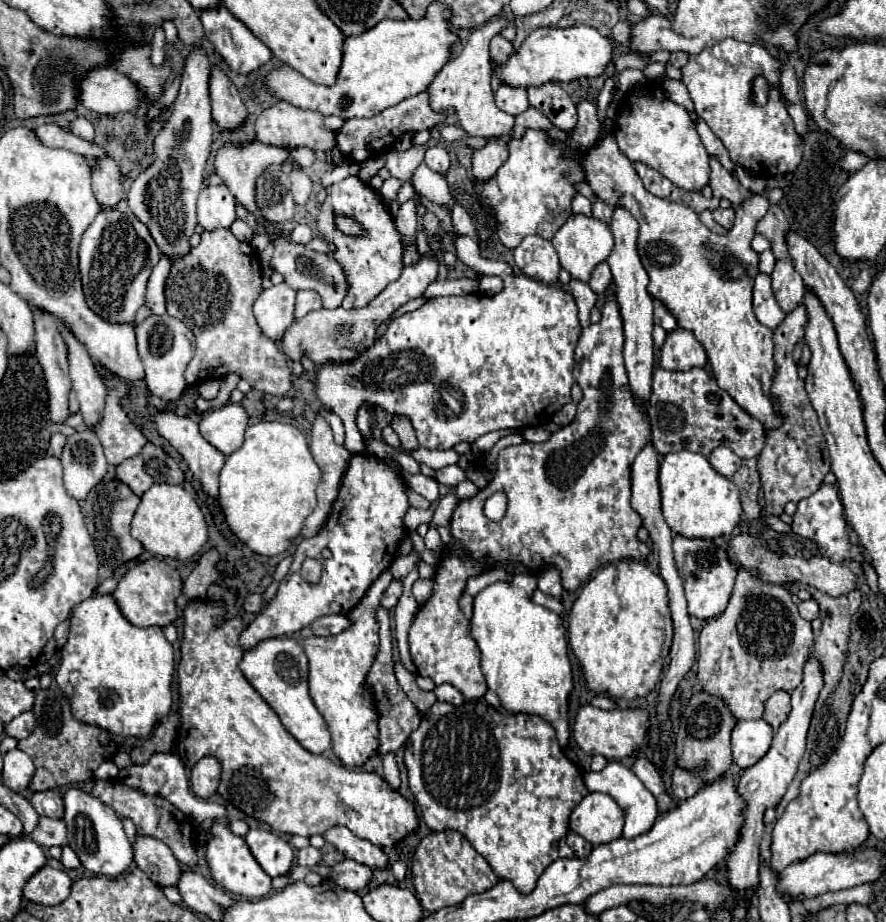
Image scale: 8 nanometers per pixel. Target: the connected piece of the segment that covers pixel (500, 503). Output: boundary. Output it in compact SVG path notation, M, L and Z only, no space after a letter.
M503 491L493 494L484 505L484 514L493 521L499 521L506 512L507 497Z

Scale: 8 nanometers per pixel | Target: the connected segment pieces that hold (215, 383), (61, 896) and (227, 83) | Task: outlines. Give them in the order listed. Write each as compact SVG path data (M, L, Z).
M205 380L199 384L197 390L205 400L213 400L219 394L219 380Z
M43 866L27 880L27 884L23 888L23 896L31 902L55 906L69 896L71 884L73 882L67 872L55 870L51 866Z
M213 68L211 72L209 94L211 94L213 120L221 130L235 130L245 124L247 108L229 76L219 68Z

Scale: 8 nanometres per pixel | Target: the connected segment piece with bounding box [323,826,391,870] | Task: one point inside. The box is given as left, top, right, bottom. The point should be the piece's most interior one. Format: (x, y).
(364, 852)

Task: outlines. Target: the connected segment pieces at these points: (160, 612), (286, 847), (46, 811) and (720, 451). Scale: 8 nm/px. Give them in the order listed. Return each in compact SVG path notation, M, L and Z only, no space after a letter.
M159 558L145 560L141 564L135 564L117 584L113 596L123 612L123 616L135 624L135 626L169 626L177 620L177 596L181 592L181 580L175 568L165 564Z
M253 828L247 832L245 842L257 864L271 876L283 876L293 864L293 846L269 830Z
M45 790L45 792L35 792L29 800L39 816L47 818L63 818L63 798L57 790Z
M721 446L721 448L715 448L715 450L711 452L709 464L711 464L721 476L731 478L731 476L737 472L737 468L741 466L741 458L739 458L733 450Z

